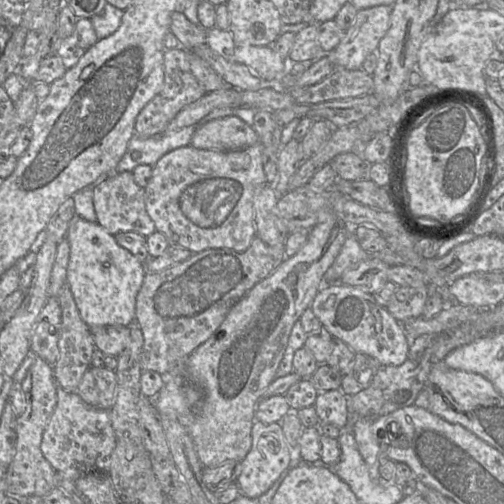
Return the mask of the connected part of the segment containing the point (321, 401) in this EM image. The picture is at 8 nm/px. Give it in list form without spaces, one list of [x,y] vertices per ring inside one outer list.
[[[340,389],[320,392],[313,407],[321,423],[347,429],[349,398]]]

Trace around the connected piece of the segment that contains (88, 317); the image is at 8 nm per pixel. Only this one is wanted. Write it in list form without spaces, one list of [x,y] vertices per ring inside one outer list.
[[[75,216],[66,239],[70,246],[67,284],[82,320],[89,328],[107,325],[129,327],[136,323],[136,297],[147,274],[144,264],[119,246],[115,237],[97,222]]]

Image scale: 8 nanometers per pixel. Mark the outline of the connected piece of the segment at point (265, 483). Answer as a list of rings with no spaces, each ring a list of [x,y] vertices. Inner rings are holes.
[[[256,420],[252,426],[251,436],[252,447],[240,462],[241,473],[236,480],[236,484],[241,495],[251,499],[258,499],[291,467],[292,460],[280,423],[265,424]]]

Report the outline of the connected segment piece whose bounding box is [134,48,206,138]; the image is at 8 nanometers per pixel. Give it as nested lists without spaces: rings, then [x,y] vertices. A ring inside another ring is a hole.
[[[184,48],[166,49],[164,52],[164,83],[162,90],[146,104],[135,121],[135,132],[143,138],[162,134],[175,117],[188,105],[206,94],[205,89],[193,76]]]

